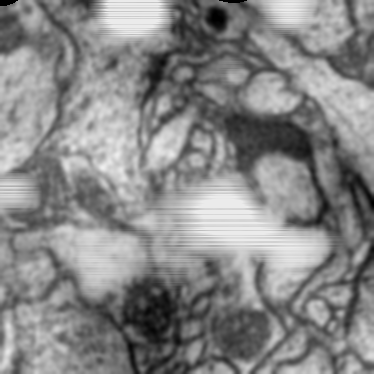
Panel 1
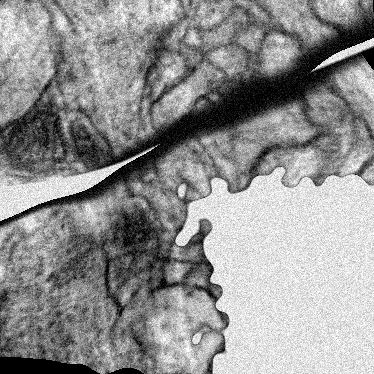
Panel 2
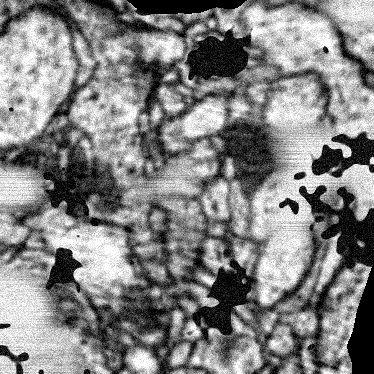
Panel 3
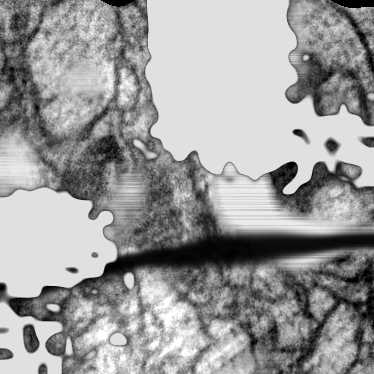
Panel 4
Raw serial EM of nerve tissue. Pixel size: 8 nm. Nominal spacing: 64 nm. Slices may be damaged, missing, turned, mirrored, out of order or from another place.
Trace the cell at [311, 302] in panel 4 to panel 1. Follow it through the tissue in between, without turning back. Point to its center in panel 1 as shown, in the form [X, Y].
[319, 311]

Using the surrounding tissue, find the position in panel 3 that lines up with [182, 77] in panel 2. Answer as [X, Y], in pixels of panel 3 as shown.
[180, 113]

